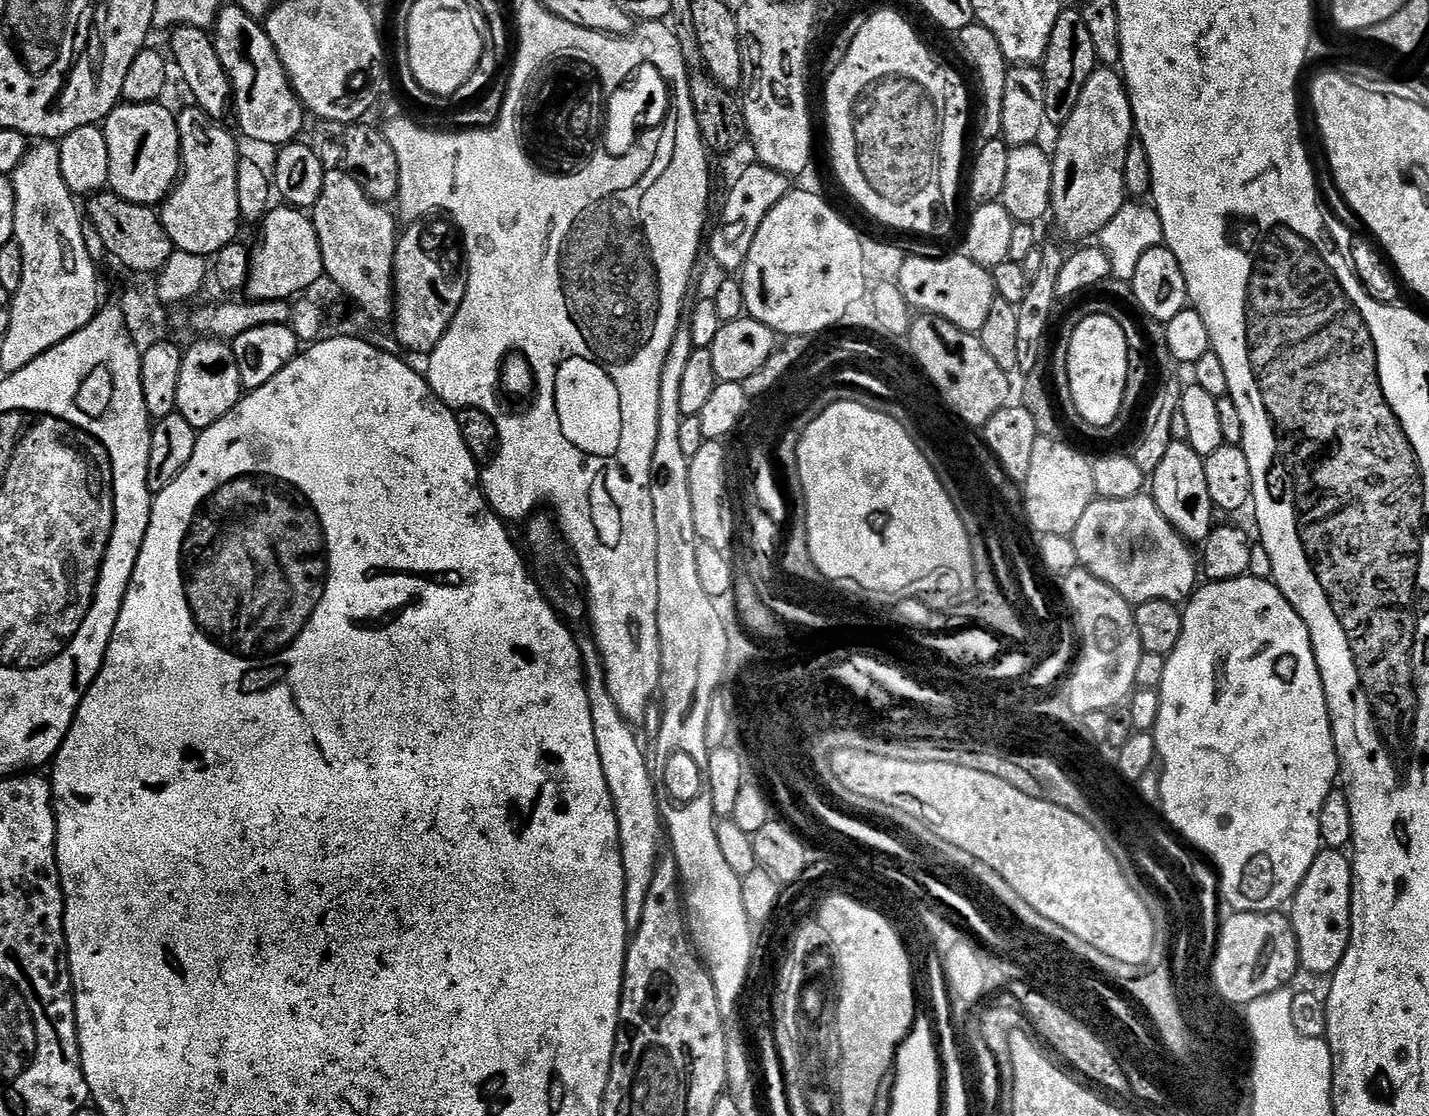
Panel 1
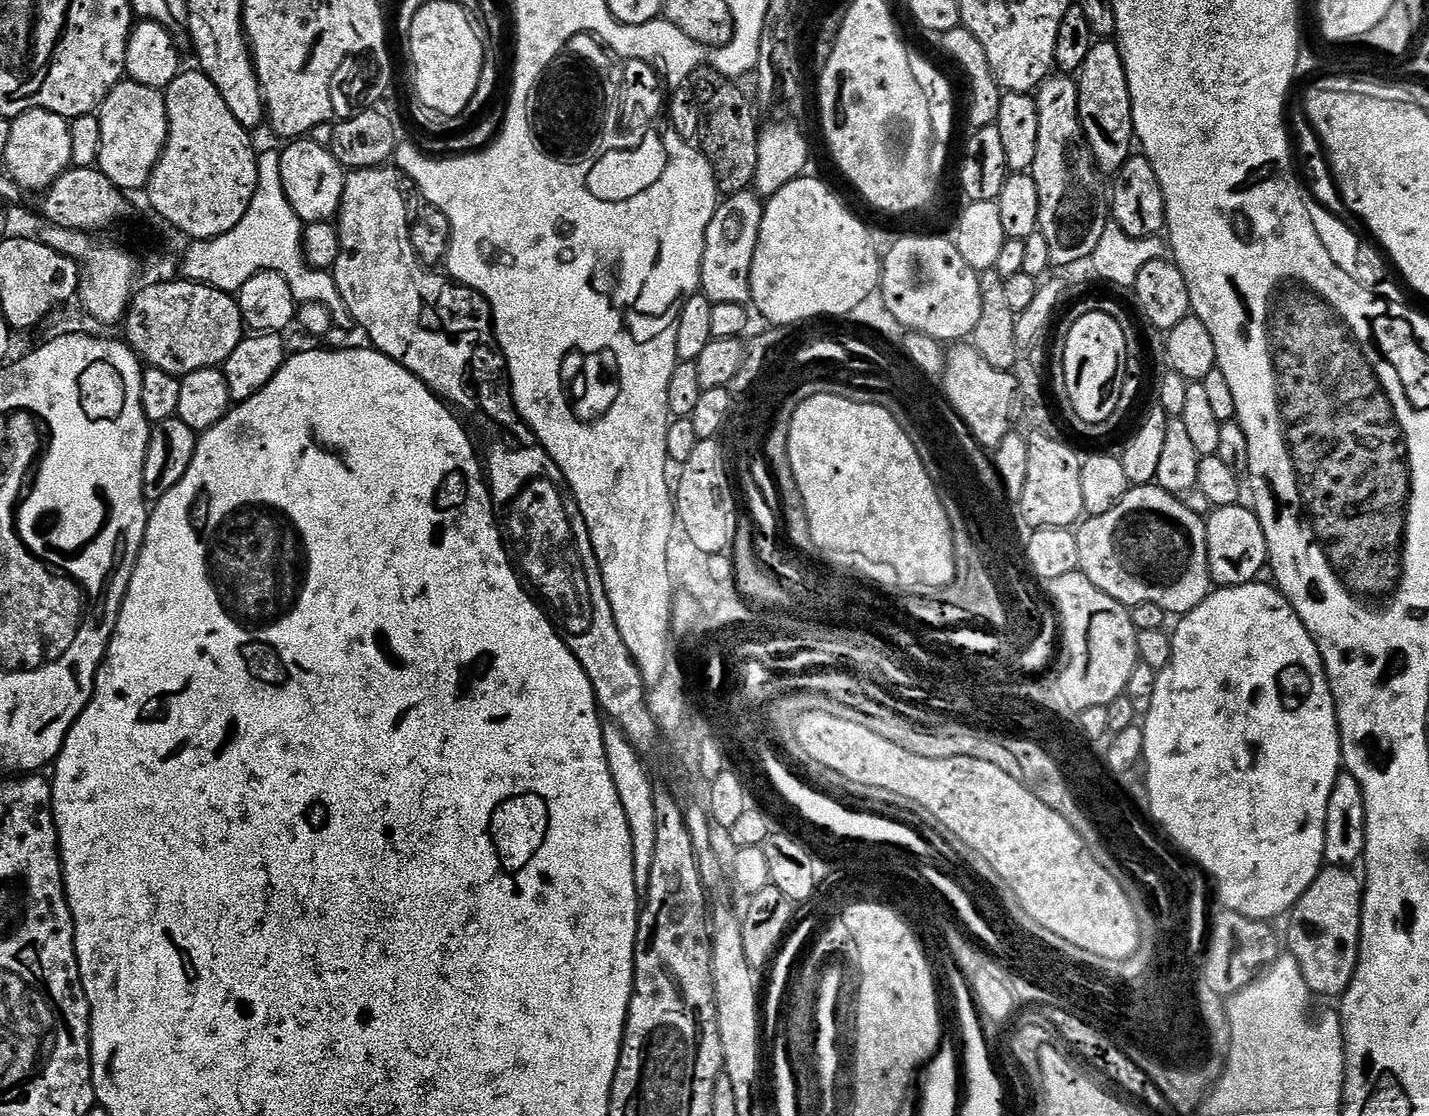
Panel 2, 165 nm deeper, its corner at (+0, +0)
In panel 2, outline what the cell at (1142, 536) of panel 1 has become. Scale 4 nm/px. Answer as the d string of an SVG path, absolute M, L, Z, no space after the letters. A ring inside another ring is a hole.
M1155 483L1132 486L1120 499L1118 506L1114 506L1114 510L1088 516L1075 529L1079 571L1090 578L1098 590L1128 605L1129 609L1137 608L1139 604L1153 604L1162 606L1166 613L1183 614L1194 610L1194 606L1201 604L1214 588L1208 569L1207 529L1205 517L1188 510L1176 494L1167 492Z

